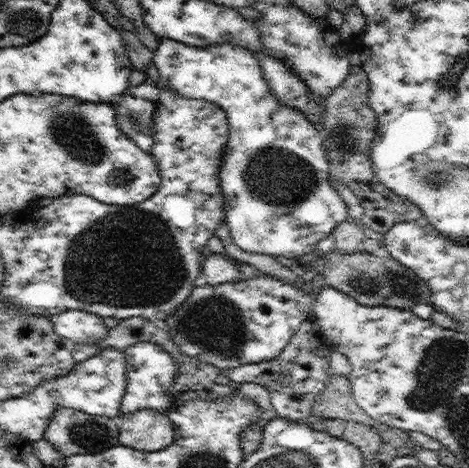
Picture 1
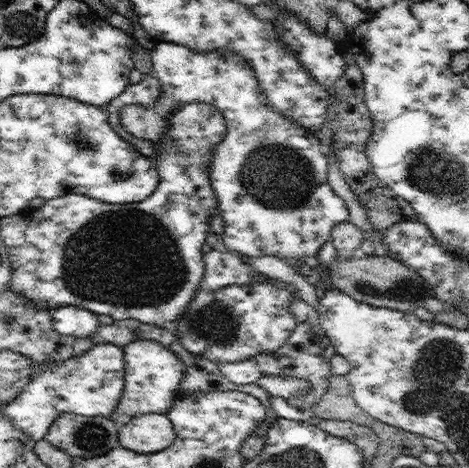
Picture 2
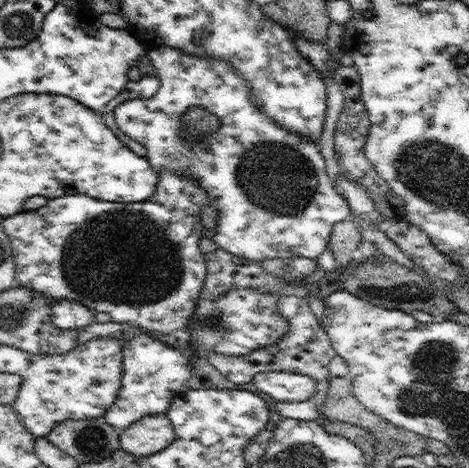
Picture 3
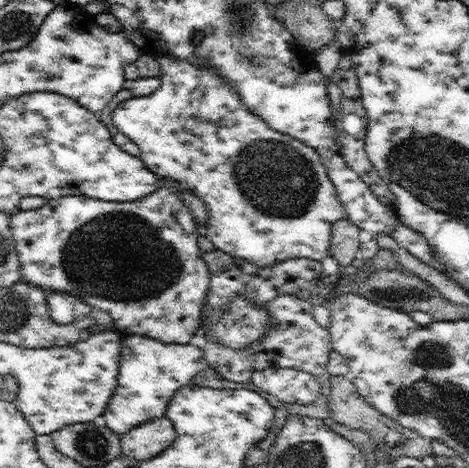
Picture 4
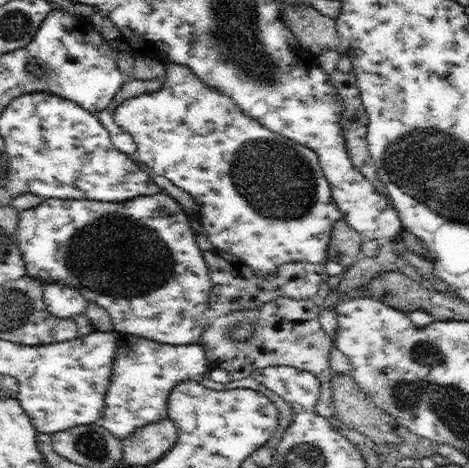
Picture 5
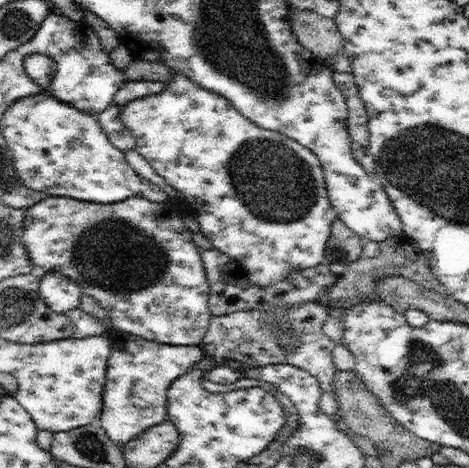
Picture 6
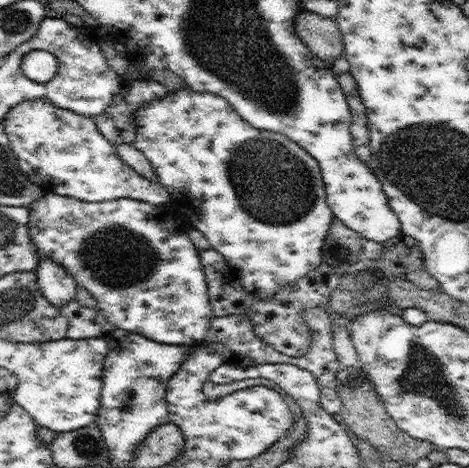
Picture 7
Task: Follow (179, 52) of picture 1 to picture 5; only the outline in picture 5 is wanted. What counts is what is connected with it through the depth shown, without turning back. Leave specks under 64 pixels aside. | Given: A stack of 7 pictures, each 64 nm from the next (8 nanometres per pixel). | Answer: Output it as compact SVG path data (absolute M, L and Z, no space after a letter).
M166 63L165 78L159 91L144 93L140 96L123 100L116 106L113 114L114 122L124 131L128 132L136 143L136 157L144 163L155 175L166 177L173 185L188 192L200 206L200 218L203 232L214 248L230 253L243 265L250 267L256 276L270 276L276 274L277 268L289 262L325 263L327 261L327 246L331 239L334 223L342 219L342 211L336 208L332 198L330 184L326 181L319 166L318 156L312 149L297 144L295 140L286 138L272 129L266 128L251 116L244 114L242 109L232 100L231 96L221 93L216 87L209 87L191 68L178 63Z

